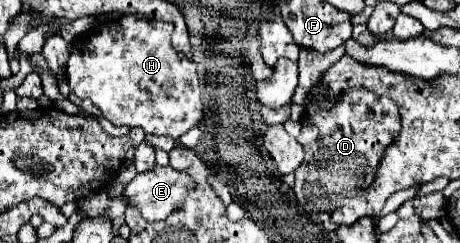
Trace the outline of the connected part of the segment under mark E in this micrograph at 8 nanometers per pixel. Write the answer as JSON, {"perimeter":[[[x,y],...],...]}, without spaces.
{"perimeter":[[[157,165],[151,171],[139,173],[123,191],[129,205],[139,207],[147,221],[167,219],[179,209],[193,189],[193,179],[185,171]]]}

